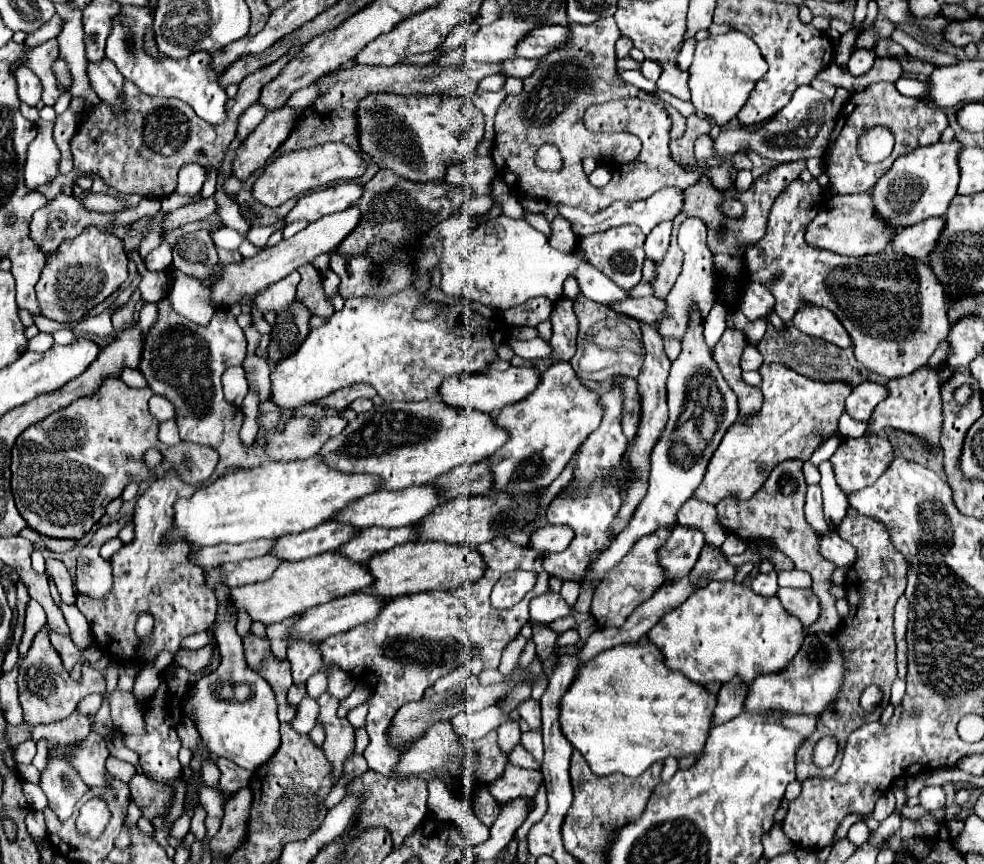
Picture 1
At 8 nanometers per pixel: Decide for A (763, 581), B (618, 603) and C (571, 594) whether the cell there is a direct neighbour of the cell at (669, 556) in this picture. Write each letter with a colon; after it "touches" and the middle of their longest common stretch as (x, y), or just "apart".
A: apart
B: touches (657, 556)
C: apart

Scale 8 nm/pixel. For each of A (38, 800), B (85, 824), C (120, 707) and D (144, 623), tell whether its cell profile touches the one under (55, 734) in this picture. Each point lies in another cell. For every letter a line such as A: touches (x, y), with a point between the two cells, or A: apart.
A: apart
B: apart
C: apart
D: apart

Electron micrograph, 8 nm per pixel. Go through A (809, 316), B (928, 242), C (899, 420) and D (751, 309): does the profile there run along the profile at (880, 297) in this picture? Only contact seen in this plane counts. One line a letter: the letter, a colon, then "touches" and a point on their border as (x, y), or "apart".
A: touches (833, 313)
B: touches (905, 255)
C: touches (907, 374)
D: touches (774, 300)

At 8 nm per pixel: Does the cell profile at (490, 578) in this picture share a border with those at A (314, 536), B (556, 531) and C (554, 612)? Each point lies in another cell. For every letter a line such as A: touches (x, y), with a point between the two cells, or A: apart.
A: apart
B: touches (535, 550)
C: touches (530, 601)

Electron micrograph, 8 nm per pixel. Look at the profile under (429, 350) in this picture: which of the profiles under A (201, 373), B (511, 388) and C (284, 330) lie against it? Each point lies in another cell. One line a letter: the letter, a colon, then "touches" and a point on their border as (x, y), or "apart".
A: touches (278, 412)
B: touches (459, 373)
C: touches (296, 349)

